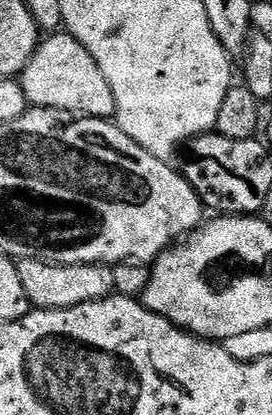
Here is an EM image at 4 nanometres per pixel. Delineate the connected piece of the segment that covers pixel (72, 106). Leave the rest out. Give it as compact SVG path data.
M52 33L37 47L19 76L22 89L32 107L46 107L53 112L69 111L72 117L111 120L116 114L114 93L110 81L102 77L98 61L73 35Z

